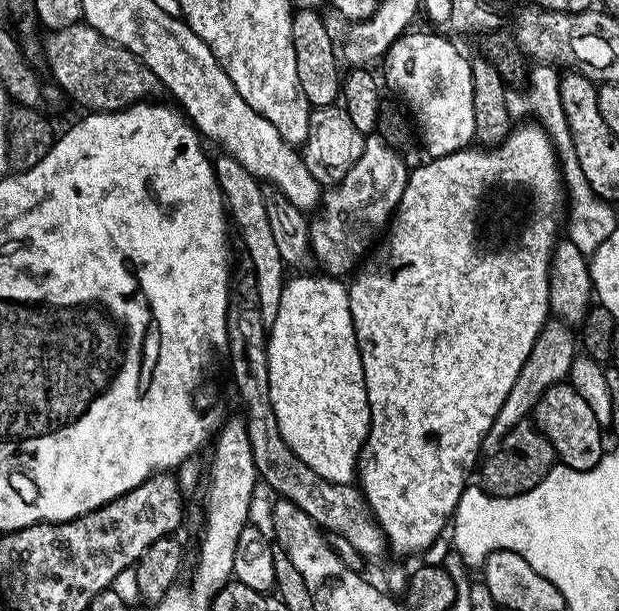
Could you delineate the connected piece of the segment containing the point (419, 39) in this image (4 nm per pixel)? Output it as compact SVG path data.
M409 31L389 47L383 65L383 80L400 92L399 100L406 106L418 130L423 152L429 158L445 157L473 144L474 95L467 56L464 58L446 38L436 33Z

